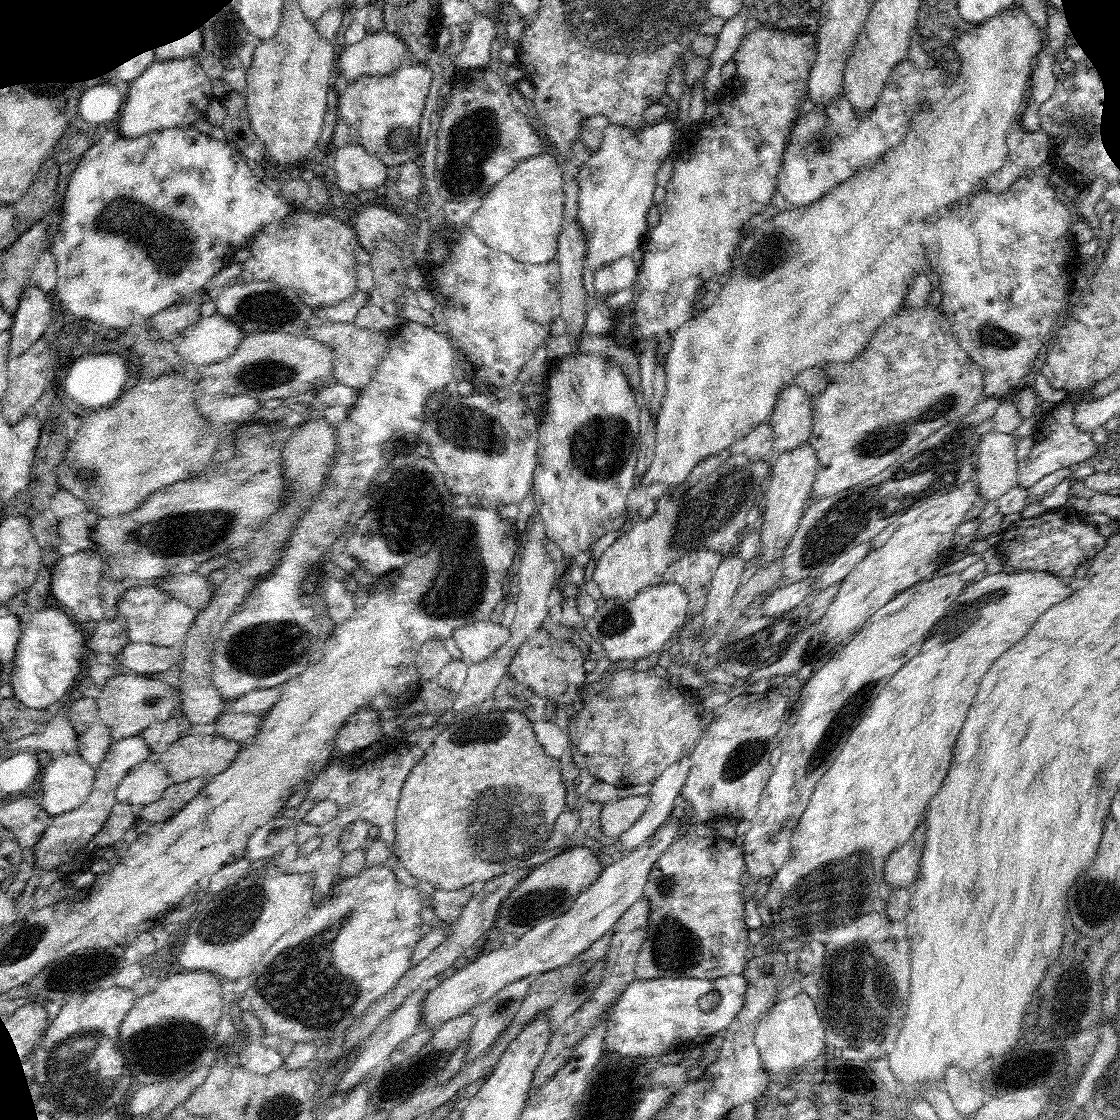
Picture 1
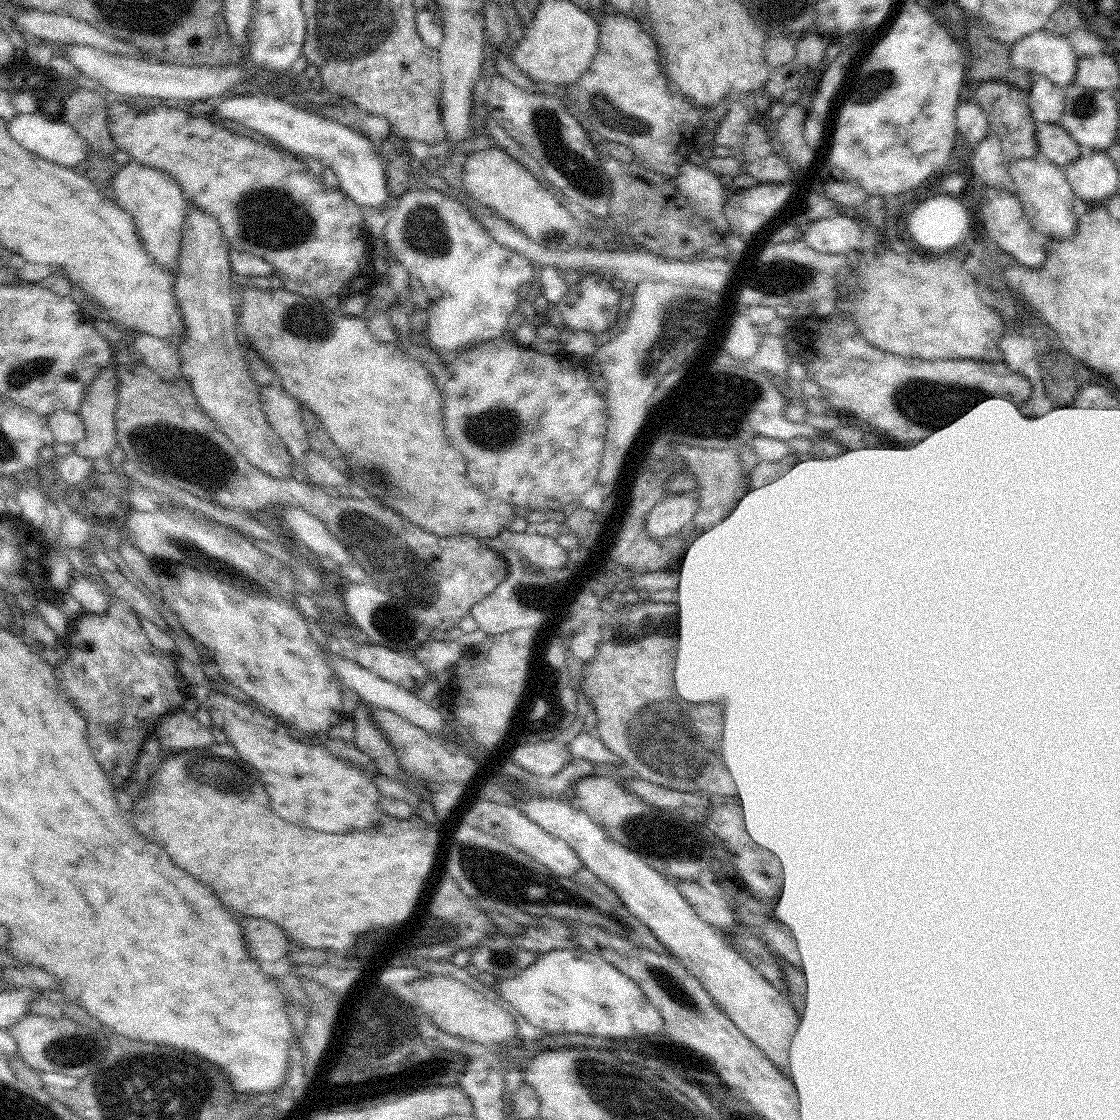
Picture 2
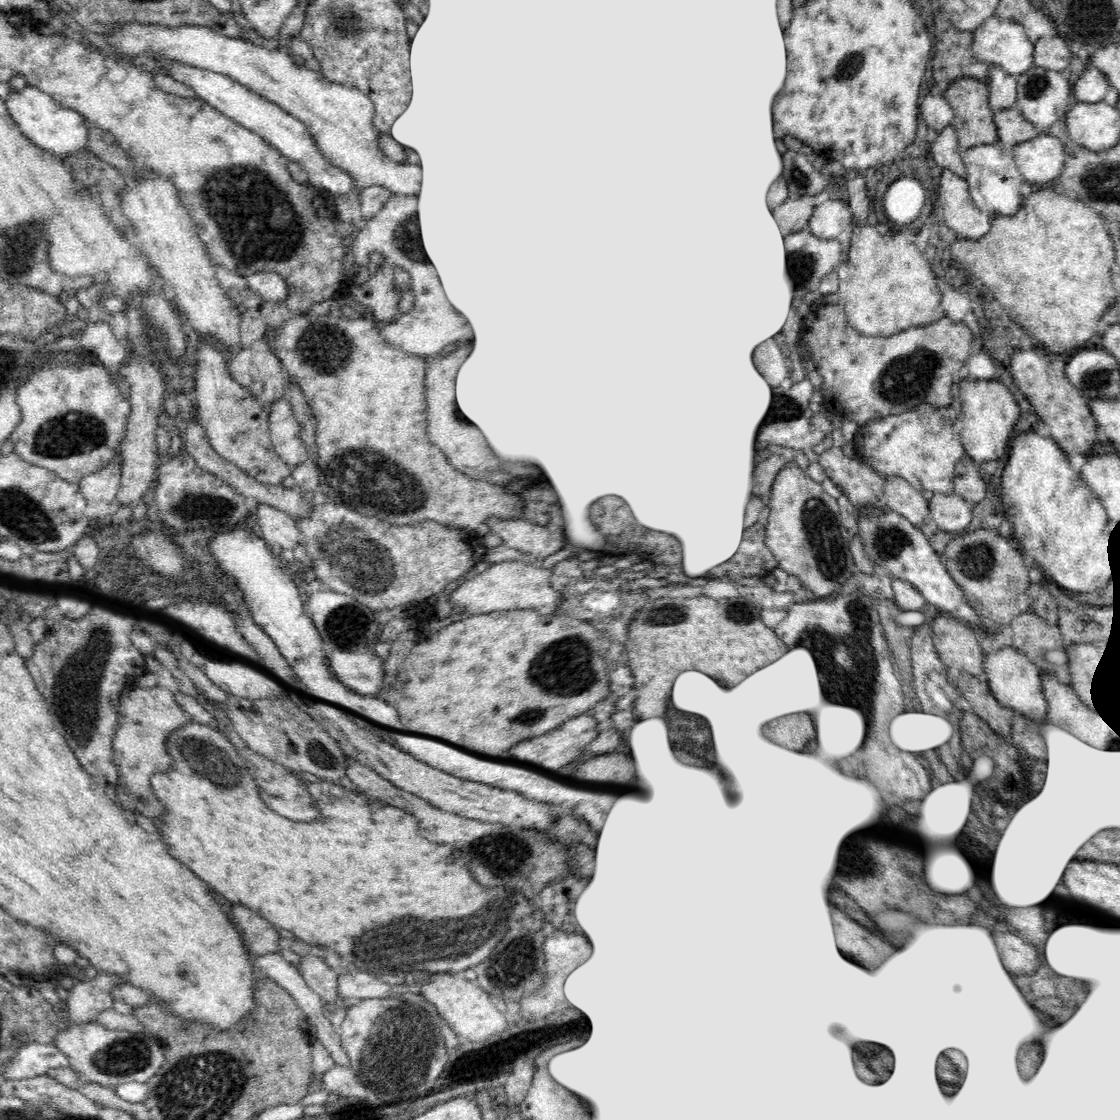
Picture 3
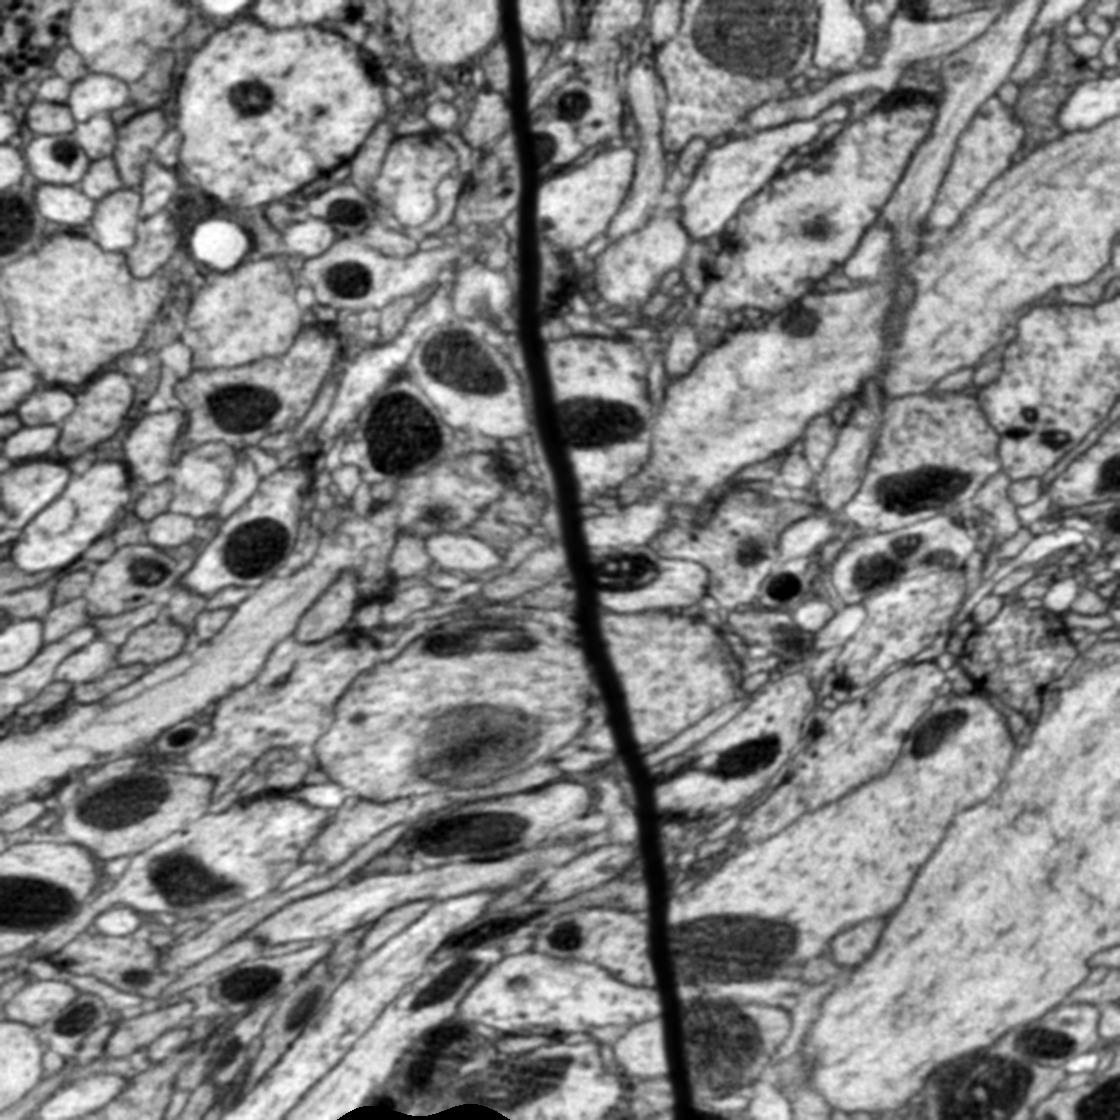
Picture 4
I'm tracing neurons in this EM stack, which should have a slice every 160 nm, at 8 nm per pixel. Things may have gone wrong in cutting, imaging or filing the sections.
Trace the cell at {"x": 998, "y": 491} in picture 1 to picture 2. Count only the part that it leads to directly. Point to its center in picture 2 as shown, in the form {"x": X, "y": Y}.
{"x": 97, "y": 409}

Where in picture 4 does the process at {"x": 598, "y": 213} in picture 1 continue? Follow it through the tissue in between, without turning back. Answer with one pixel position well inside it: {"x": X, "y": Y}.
{"x": 725, "y": 177}

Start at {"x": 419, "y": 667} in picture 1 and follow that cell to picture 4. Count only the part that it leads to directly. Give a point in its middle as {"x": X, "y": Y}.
{"x": 407, "y": 560}

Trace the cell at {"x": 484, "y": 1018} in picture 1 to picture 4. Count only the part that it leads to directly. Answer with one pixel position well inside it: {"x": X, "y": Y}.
{"x": 393, "y": 921}

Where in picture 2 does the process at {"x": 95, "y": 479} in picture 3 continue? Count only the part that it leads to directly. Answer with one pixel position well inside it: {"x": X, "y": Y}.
{"x": 66, "y": 426}

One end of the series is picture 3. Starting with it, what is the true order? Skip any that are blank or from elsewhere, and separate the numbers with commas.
3, 2, 4, 1

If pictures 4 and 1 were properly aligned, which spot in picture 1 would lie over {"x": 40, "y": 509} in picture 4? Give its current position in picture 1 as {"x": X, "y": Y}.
{"x": 3, "y": 662}

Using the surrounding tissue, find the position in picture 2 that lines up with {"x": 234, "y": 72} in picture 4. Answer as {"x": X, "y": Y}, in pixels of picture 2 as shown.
{"x": 899, "y": 59}

